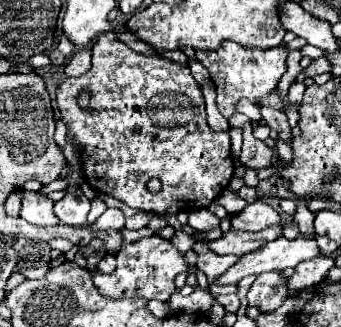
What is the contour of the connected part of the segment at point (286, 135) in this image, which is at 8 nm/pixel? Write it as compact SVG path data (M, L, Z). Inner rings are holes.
M261 107L261 113L263 113L263 121L277 131L279 139L285 141L285 143L291 143L291 127L287 123L287 115L283 109L275 109L275 107Z

